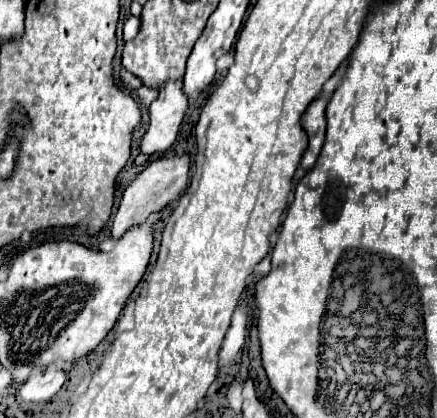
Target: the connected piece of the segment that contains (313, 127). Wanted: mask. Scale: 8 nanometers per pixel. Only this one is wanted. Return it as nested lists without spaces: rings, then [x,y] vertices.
[[[318,98],[310,104],[308,112],[304,114],[304,130],[308,132],[308,148],[302,156],[302,168],[308,172],[316,158],[318,158],[318,152],[322,148],[322,142],[324,142],[324,132],[326,132],[326,118],[324,118],[324,108],[326,108],[326,98]]]

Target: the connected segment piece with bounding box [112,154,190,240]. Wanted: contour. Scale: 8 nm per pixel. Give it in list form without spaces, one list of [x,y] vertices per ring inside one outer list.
[[[186,154],[158,158],[158,160],[148,162],[146,168],[130,182],[130,186],[124,190],[120,198],[120,206],[112,222],[112,238],[118,240],[130,226],[146,222],[154,212],[160,212],[172,200],[176,200],[188,186],[188,168],[190,168],[190,160]]]

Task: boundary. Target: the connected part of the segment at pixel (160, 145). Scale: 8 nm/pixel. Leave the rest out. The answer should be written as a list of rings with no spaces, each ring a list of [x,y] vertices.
[[[182,78],[164,84],[158,98],[150,104],[150,124],[148,132],[142,138],[140,150],[148,156],[156,152],[166,152],[178,136],[178,128],[186,110],[188,96],[184,96]]]

